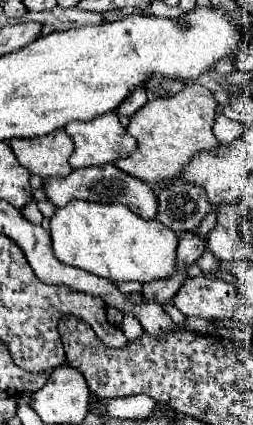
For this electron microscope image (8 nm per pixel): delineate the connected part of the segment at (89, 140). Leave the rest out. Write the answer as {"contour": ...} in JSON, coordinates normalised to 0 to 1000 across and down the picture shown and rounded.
{"contour":[[[455,266],[383,271],[383,280],[352,280],[352,285],[265,289],[257,313],[281,322],[281,332],[296,341],[296,355],[273,369],[273,384],[281,384],[289,398],[455,384],[462,374],[518,365],[542,351],[542,332],[494,308],[494,299],[470,289],[470,275]]]}

